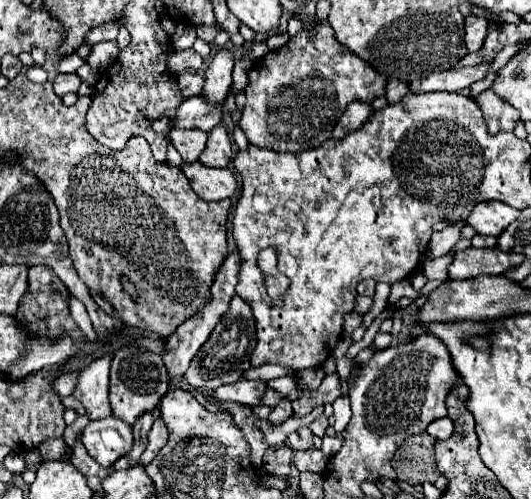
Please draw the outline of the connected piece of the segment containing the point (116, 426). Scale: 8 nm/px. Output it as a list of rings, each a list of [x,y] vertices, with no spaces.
[[[115,416],[89,422],[81,434],[81,442],[97,464],[109,468],[117,458],[127,454],[133,446],[131,426]]]

